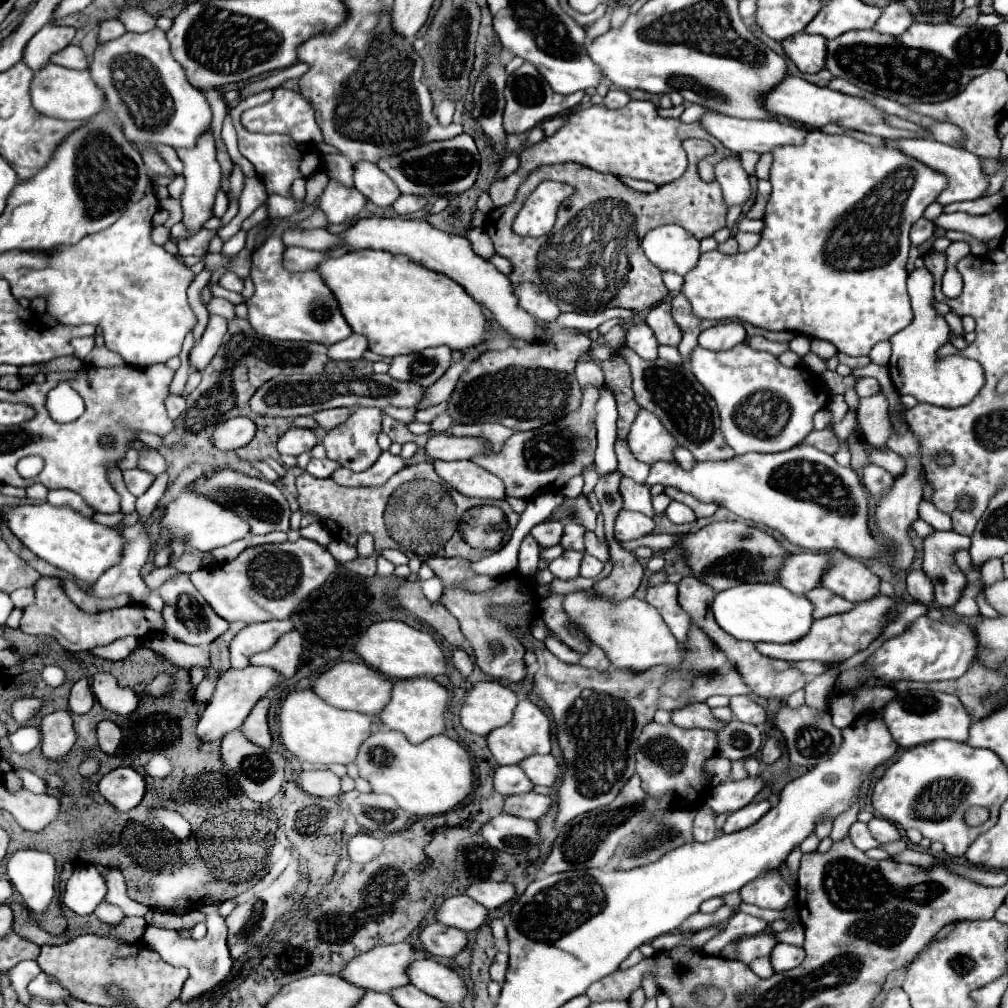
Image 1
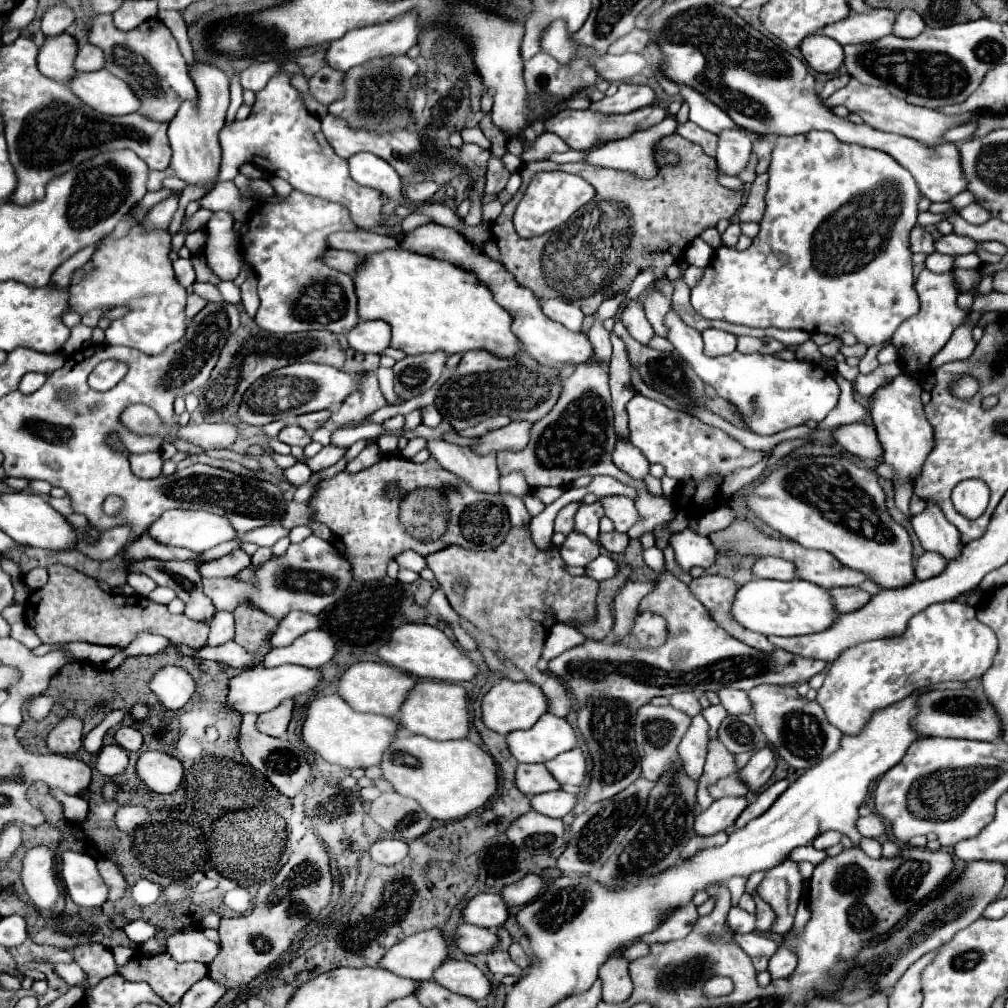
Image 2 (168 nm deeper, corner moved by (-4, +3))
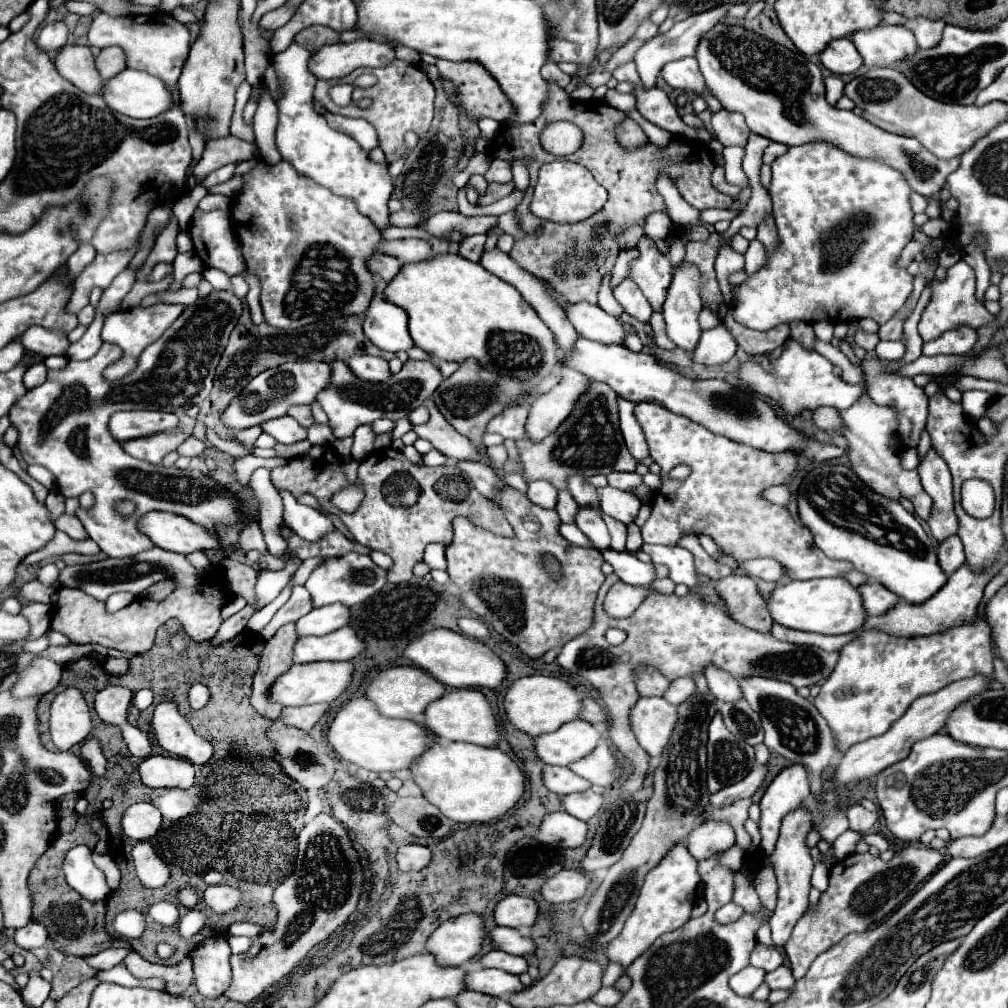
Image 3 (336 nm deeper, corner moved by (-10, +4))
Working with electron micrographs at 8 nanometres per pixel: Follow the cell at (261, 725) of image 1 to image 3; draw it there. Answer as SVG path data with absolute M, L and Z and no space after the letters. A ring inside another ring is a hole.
M322 703L322 705L304 705L304 707L286 707L282 711L282 721L286 725L294 725L298 729L310 731L328 711L330 711L328 703Z

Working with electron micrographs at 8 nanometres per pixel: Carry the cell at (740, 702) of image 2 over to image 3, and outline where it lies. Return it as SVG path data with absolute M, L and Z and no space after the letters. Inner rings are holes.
M708 665L704 671L704 677L708 679L708 687L716 699L722 701L738 701L742 699L740 685L730 673L722 673L722 669L714 669L714 665Z

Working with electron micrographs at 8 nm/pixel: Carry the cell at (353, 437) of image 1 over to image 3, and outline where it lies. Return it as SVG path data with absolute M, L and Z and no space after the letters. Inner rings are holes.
M358 355L358 357L350 357L350 361L346 363L354 371L356 377L366 379L366 381L386 381L390 377L388 361L382 357Z

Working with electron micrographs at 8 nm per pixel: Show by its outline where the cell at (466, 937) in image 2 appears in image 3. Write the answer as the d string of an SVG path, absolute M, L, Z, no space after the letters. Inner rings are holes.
M494 927L490 931L490 937L496 949L512 953L512 955L530 955L536 951L536 943L530 937L524 937L510 927Z

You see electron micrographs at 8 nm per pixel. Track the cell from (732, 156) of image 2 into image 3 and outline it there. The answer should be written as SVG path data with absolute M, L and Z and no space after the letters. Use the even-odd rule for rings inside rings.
M722 109L718 113L712 113L712 127L714 127L714 137L722 145L746 145L746 139L750 135L748 125L744 123L744 117L740 113Z

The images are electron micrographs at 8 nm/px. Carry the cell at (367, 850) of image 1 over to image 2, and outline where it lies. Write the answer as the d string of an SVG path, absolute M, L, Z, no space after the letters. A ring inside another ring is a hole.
M384 838L384 840L376 840L370 846L368 854L378 864L396 864L408 854L408 846L406 846L406 842L400 842L394 838Z

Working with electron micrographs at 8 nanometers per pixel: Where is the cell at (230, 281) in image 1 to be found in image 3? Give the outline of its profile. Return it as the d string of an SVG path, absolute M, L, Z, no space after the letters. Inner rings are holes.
M196 209L188 233L194 241L194 251L204 265L222 269L228 275L240 275L246 269L240 243L236 239L230 211L200 211Z

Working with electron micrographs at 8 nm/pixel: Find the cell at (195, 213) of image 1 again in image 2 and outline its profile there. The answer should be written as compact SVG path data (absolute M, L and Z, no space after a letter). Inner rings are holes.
M196 64L190 68L192 80L198 88L198 102L184 102L174 116L174 120L168 126L168 138L172 146L172 162L168 170L164 172L149 171L147 190L158 191L163 187L162 180L166 176L176 176L184 180L190 186L196 184L212 184L216 182L216 176L220 174L220 162L222 162L222 148L218 134L224 126L226 110L230 104L230 80L224 72L220 72L214 66L208 64ZM160 176L160 178L158 178Z

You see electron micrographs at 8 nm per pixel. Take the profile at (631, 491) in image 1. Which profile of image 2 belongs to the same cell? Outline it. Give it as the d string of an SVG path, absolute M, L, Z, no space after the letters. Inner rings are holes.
M618 442L616 444L616 448L614 448L614 454L612 454L612 458L614 458L614 464L622 470L622 472L626 472L628 476L632 476L632 478L636 478L636 480L644 480L646 476L648 476L648 472L650 472L650 464L648 464L648 460L642 456L642 452L636 448L636 446L632 446L630 442Z

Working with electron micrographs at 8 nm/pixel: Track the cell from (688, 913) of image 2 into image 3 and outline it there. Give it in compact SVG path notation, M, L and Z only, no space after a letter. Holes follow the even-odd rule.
M678 843L678 845L670 847L670 851L666 853L666 857L654 869L650 869L650 873L646 873L646 879L644 879L644 885L640 889L640 895L638 895L638 901L634 905L632 915L624 923L622 933L606 949L608 961L618 963L624 969L622 977L614 983L614 987L620 993L626 993L630 989L630 985L632 985L630 977L626 975L628 965L636 957L640 957L660 935L664 935L668 931L674 931L674 929L680 929L690 919L690 909L692 909L690 895L697 894L697 887L701 880L696 865L698 863L688 853L686 845Z

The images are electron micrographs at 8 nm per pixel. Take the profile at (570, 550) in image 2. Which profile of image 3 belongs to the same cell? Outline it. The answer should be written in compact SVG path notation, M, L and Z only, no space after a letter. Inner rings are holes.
M580 507L576 517L574 517L574 523L578 525L578 529L582 533L586 533L586 537L594 543L596 549L604 551L610 547L610 533L606 529L606 523L602 519L602 511L600 509L594 509L594 507Z

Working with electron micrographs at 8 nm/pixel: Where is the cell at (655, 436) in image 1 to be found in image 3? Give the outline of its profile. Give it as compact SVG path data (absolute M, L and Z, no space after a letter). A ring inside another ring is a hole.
M646 401L638 403L636 417L644 429L644 435L646 435L648 447L650 447L650 457L662 467L662 471L660 471L662 485L658 491L652 493L652 499L650 499L652 513L650 513L648 521L641 527L644 543L676 545L684 535L708 535L736 561L748 561L748 559L756 559L756 557L776 559L784 567L786 577L790 577L790 579L840 577L842 573L852 569L850 563L828 559L820 549L816 549L816 545L812 541L812 533L800 521L796 521L788 513L786 507L774 505L774 503L768 503L766 499L762 499L764 489L768 489L772 485L786 483L788 477L796 471L798 461L792 453L766 453L766 451L750 449L748 445L740 445L722 435L714 435L714 433L706 431L702 425L690 421L688 417L672 413L658 403L646 403ZM678 463L686 463L692 469L690 477L684 481L668 479L668 473Z

